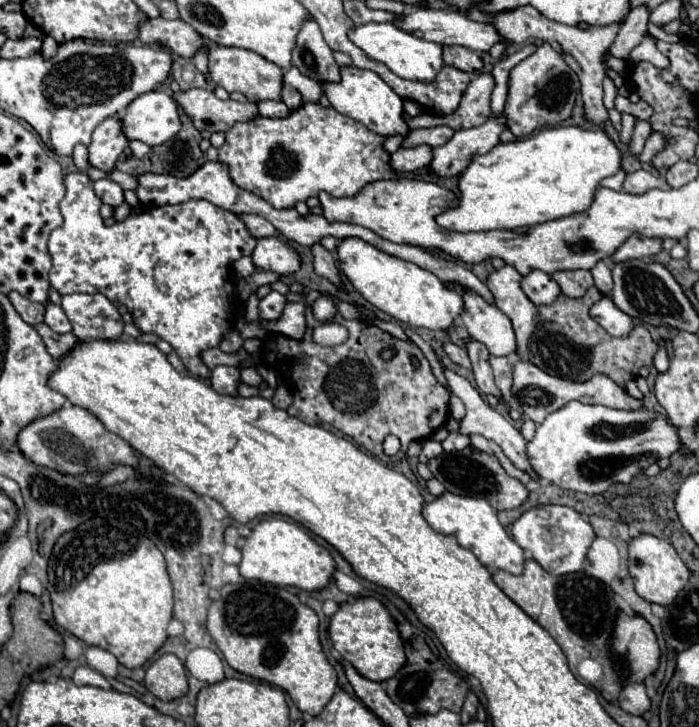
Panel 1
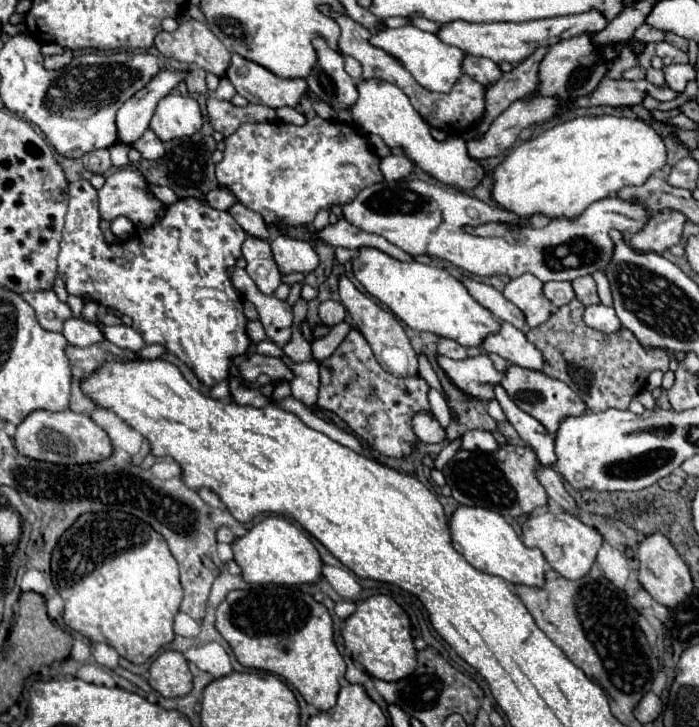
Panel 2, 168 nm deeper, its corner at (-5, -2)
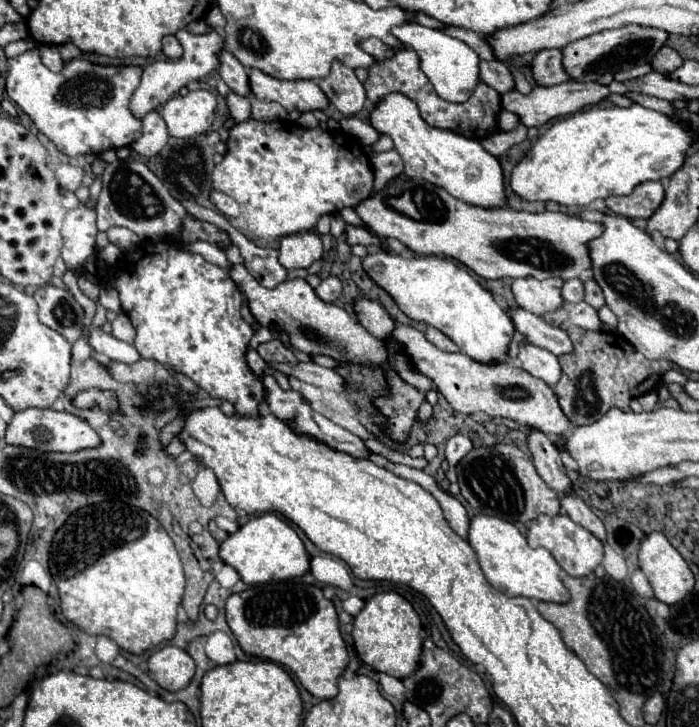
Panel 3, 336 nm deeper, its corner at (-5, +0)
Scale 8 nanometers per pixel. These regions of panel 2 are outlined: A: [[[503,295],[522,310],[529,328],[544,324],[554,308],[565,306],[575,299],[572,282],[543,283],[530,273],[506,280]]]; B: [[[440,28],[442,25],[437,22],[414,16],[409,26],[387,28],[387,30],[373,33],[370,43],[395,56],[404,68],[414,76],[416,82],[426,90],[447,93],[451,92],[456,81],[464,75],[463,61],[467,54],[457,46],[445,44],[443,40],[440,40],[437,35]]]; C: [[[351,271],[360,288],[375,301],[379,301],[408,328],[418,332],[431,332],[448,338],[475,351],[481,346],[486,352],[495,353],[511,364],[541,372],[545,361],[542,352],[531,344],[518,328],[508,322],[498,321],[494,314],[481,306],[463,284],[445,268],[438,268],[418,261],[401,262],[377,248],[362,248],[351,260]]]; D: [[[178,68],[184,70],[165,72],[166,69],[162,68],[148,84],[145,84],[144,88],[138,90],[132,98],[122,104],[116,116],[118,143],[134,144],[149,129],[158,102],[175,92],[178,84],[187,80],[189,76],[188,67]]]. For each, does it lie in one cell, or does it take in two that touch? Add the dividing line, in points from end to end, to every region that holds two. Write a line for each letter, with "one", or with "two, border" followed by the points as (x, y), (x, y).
A: two, border (544, 283), (542, 291), (554, 307)
B: two, border (411, 23), (425, 31), (436, 33)
C: two, border (501, 323), (499, 329), (490, 334), (481, 345)
D: one

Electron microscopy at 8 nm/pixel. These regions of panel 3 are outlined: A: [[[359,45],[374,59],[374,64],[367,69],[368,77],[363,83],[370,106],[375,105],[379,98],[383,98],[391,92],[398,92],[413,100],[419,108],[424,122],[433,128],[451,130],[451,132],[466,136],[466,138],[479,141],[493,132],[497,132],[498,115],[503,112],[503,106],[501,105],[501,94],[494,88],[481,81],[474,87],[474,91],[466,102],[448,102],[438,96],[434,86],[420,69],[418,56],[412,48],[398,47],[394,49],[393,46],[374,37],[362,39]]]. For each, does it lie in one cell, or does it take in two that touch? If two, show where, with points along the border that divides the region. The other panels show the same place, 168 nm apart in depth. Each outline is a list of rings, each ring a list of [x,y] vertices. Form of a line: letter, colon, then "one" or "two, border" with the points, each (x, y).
A: one

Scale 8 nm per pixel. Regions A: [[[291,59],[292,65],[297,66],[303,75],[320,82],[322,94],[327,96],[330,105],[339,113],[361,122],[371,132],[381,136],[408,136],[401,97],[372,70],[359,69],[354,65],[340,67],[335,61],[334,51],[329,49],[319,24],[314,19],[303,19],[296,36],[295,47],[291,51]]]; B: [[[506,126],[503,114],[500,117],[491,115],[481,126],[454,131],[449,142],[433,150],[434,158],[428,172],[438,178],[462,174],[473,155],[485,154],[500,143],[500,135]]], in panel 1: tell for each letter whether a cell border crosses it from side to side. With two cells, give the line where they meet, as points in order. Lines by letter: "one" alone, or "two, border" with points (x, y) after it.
A: two, border (340, 67), (339, 78), (336, 81), (326, 80), (320, 83)
B: one

